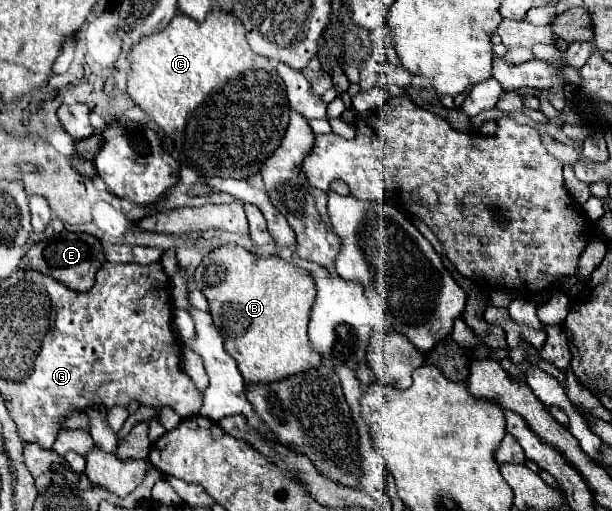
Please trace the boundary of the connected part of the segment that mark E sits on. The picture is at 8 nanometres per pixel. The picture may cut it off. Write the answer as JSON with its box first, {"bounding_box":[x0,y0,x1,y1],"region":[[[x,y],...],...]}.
{"bounding_box":[20,232,104,292],"region":[[[62,232],[50,240],[42,240],[34,244],[20,262],[22,270],[38,270],[44,276],[50,276],[62,282],[66,288],[74,292],[88,292],[94,286],[94,276],[104,262],[104,252],[100,242],[84,232]]]}

